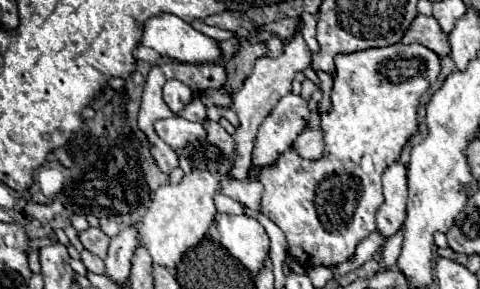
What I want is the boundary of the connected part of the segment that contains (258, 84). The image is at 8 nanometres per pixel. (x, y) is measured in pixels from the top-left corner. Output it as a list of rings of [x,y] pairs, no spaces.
[[[298,30],[294,34],[294,38],[284,44],[284,54],[280,58],[270,58],[270,56],[258,58],[256,66],[254,66],[252,74],[246,78],[242,90],[232,96],[232,110],[240,118],[240,128],[236,128],[236,134],[234,134],[234,138],[236,138],[236,160],[234,160],[234,168],[232,168],[232,178],[236,178],[236,180],[246,178],[248,166],[250,166],[250,152],[254,148],[258,126],[272,112],[276,102],[292,90],[294,74],[304,72],[306,68],[310,68],[310,56],[312,56],[312,52],[304,42],[302,32]]]

